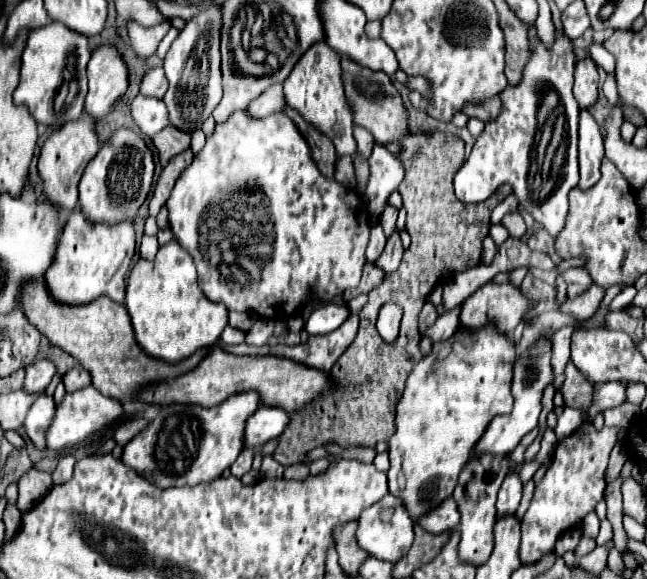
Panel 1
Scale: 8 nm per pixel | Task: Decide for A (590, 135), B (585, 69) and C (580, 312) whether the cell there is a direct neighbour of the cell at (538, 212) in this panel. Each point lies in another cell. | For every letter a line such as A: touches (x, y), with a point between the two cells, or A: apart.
A: touches (577, 147)
B: touches (572, 87)
C: apart

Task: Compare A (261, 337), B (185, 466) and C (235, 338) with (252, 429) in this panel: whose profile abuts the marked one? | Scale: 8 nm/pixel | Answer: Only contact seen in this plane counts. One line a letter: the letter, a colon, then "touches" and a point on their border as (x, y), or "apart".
A: apart
B: touches (246, 423)
C: apart

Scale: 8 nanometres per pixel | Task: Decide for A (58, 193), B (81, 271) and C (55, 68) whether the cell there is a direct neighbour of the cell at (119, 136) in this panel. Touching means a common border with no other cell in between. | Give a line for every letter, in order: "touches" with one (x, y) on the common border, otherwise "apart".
A: touches (82, 174)
B: touches (101, 221)
C: apart

